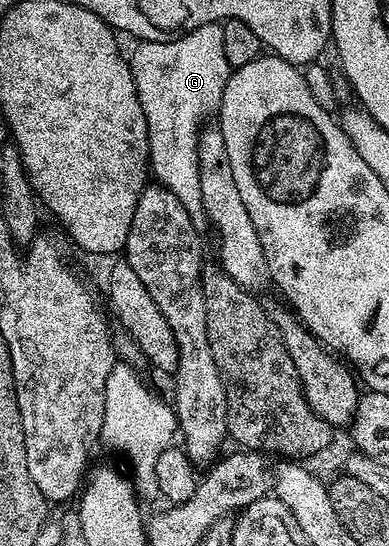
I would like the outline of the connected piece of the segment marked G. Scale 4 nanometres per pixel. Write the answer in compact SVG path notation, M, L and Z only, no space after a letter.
M208 22L191 32L171 38L168 42L138 41L131 54L133 79L139 96L139 104L147 120L149 137L149 164L151 174L160 185L167 187L183 208L190 212L201 210L199 192L199 156L197 155L197 135L199 127L209 113L216 111L231 73L227 56L223 52L223 32L216 22Z

